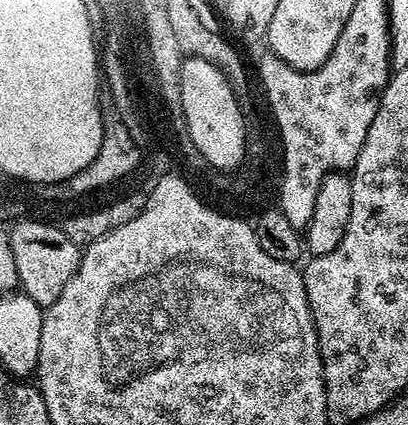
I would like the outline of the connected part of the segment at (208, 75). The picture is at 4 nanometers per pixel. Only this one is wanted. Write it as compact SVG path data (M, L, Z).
M187 57L180 67L179 91L191 143L212 169L237 170L235 168L248 156L248 124L225 75L205 59Z

